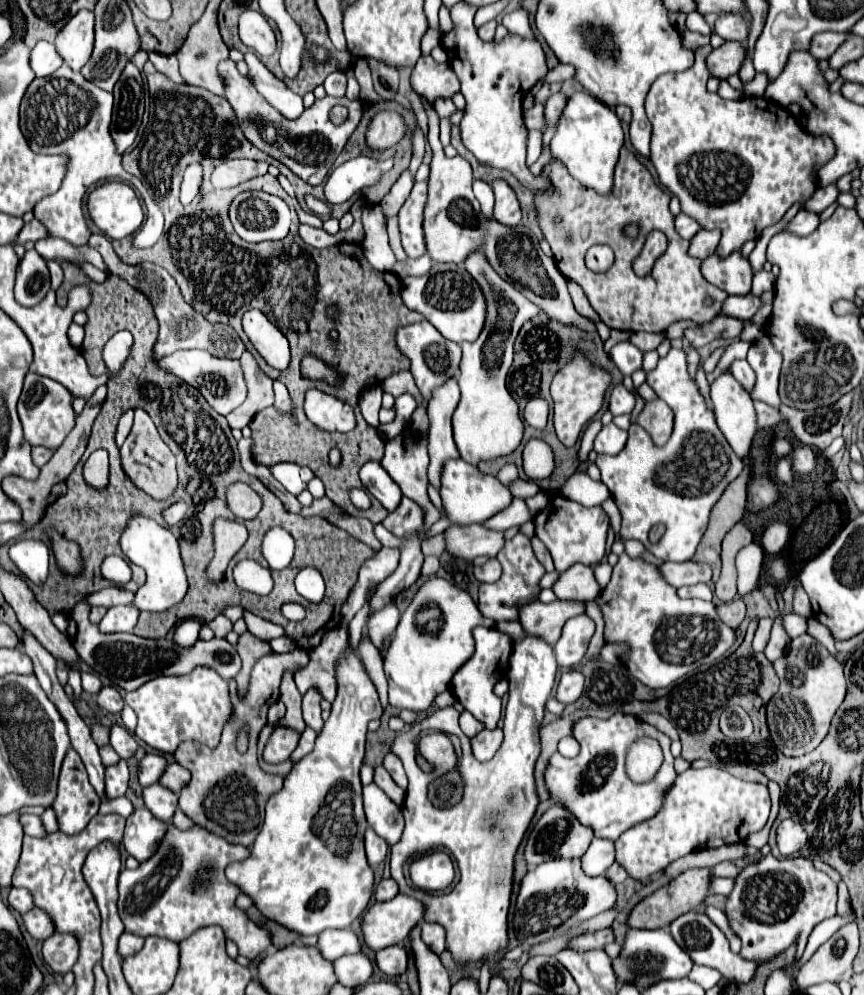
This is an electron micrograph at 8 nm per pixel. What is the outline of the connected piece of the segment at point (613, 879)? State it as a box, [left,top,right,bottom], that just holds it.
[606,862,628,884]

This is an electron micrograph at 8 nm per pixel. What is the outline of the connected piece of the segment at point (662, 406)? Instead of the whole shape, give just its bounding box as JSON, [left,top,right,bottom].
[636,398,674,446]

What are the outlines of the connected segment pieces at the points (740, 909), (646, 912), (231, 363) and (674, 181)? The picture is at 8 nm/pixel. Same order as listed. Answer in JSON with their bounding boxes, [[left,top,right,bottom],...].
[[724,854,836,968],[628,868,710,928],[158,350,246,416],[644,44,834,258]]

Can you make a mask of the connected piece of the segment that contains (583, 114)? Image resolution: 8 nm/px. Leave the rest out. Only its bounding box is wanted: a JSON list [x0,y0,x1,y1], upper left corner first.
[550,92,624,194]

